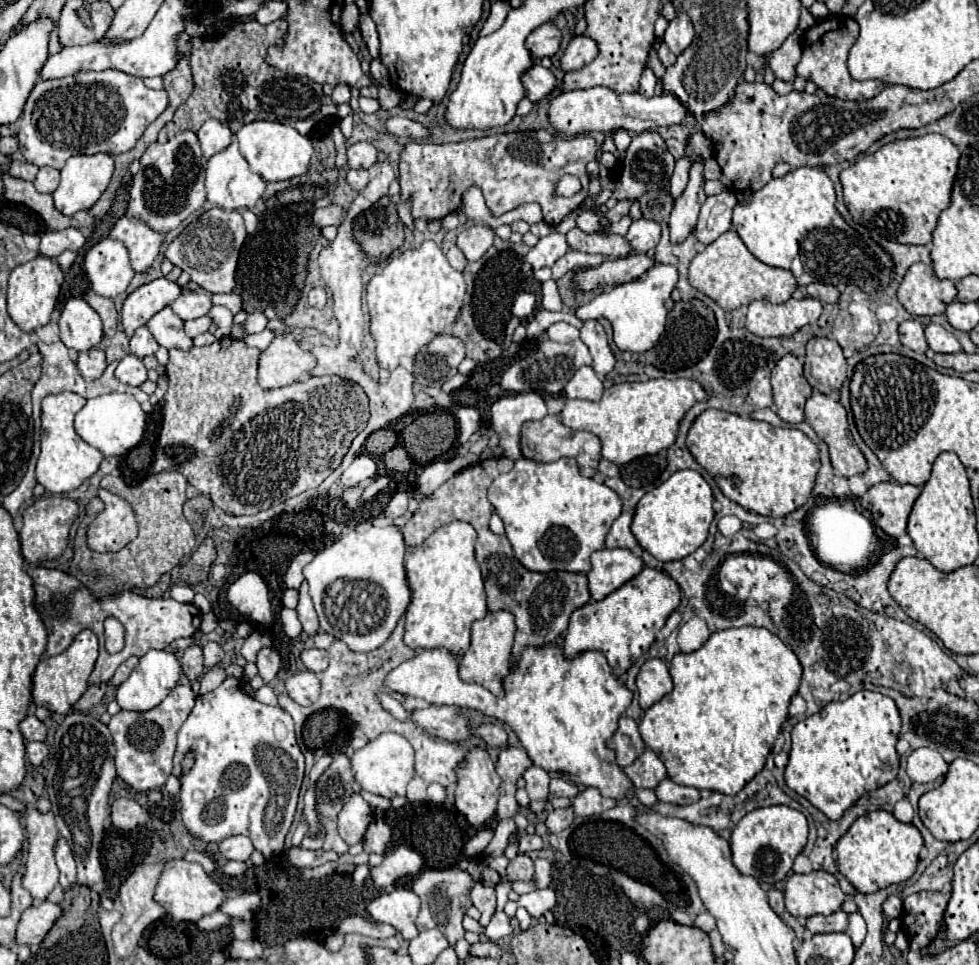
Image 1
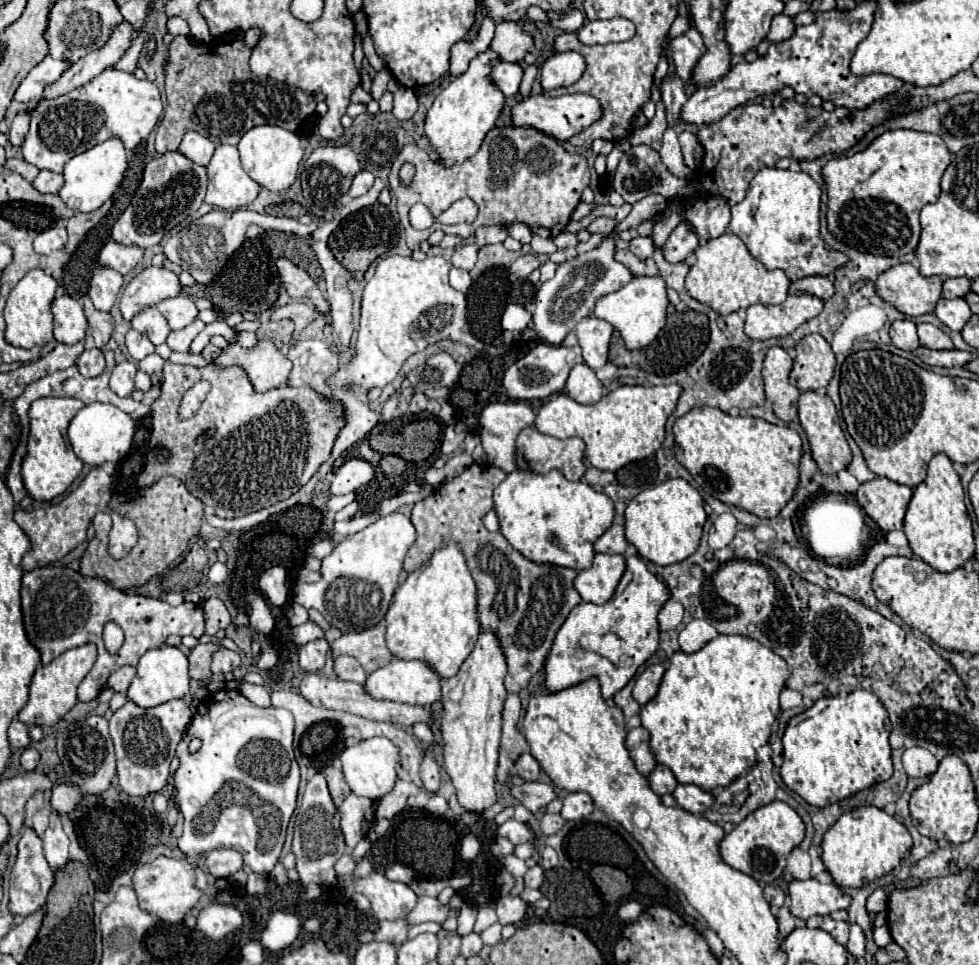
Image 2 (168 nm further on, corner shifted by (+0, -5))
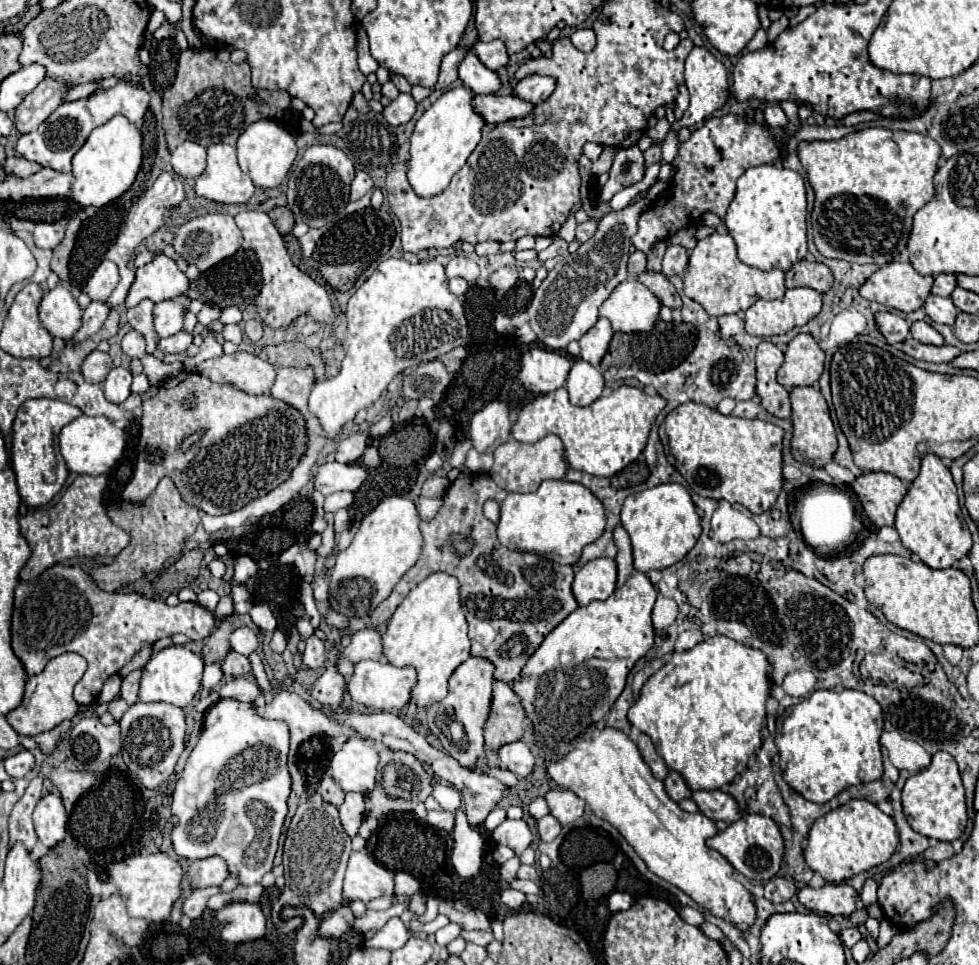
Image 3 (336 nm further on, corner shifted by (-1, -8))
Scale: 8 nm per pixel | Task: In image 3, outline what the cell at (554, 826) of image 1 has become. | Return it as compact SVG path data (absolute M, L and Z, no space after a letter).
M545 815L537 821L537 829L539 829L539 837L543 841L553 841L561 831L561 823L553 815Z

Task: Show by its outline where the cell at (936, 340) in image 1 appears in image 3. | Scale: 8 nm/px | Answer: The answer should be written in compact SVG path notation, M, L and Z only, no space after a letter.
M915 321L911 325L911 335L913 339L917 339L919 343L927 343L927 345L943 345L943 337L941 333L937 333L929 323L925 321Z

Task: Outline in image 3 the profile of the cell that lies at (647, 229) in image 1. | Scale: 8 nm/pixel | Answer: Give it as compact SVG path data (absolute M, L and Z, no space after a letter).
M633 251L629 257L629 275L635 277L635 275L643 273L645 265L647 265L647 255L643 251Z

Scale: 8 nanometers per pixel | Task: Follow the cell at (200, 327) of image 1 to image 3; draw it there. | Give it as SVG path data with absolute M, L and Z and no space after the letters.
M181 331L181 333L161 339L159 349L163 349L165 353L183 353L191 343L193 343L193 335L187 331Z

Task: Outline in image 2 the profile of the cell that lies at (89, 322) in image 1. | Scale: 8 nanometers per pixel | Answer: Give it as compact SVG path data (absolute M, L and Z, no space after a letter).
M56 296L52 300L52 316L54 316L54 338L62 344L76 344L86 336L88 322L82 310L80 300L72 296Z

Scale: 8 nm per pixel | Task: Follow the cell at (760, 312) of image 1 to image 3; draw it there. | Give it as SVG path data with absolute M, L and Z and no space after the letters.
M807 287L787 289L783 299L759 299L745 311L745 331L757 337L785 335L797 325L809 323L821 311L821 293Z

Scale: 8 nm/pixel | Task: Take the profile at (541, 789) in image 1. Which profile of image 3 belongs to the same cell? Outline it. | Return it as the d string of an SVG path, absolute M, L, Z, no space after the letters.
M523 741L503 745L497 751L497 757L499 757L499 765L503 769L513 771L517 777L527 777L527 775L533 773L535 757L533 757L533 753L529 751L529 747Z

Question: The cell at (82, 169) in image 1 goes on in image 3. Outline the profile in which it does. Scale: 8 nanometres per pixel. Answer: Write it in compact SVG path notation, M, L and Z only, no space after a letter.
M117 115L105 125L97 127L85 145L73 157L73 187L71 199L81 207L103 207L109 201L121 197L135 181L141 167L141 133L125 117Z

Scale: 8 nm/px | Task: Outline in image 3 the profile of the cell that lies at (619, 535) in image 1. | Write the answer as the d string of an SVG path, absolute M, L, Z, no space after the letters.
M607 529L597 541L589 543L589 545L583 549L583 555L581 555L581 559L579 559L577 565L585 565L587 561L597 559L597 557L611 557L611 559L613 559L615 553L617 553L617 545L615 545L615 541L613 541L613 531Z

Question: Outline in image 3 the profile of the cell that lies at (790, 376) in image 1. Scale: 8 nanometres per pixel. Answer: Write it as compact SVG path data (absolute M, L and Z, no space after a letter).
M763 341L757 347L757 395L767 413L779 419L789 419L791 401L789 391L777 383L779 365L783 365L783 351L771 341Z

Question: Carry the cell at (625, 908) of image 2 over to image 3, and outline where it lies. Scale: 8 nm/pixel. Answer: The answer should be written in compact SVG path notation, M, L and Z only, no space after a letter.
M615 891L615 893L609 895L607 903L609 903L609 911L611 911L611 913L619 913L619 911L627 911L627 909L635 903L635 899L633 899L629 893Z

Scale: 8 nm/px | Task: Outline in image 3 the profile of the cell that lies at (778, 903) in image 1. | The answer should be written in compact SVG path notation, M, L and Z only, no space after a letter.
M773 877L769 883L765 883L765 899L769 899L771 903L783 903L793 899L795 895L795 883L791 879L785 877Z

